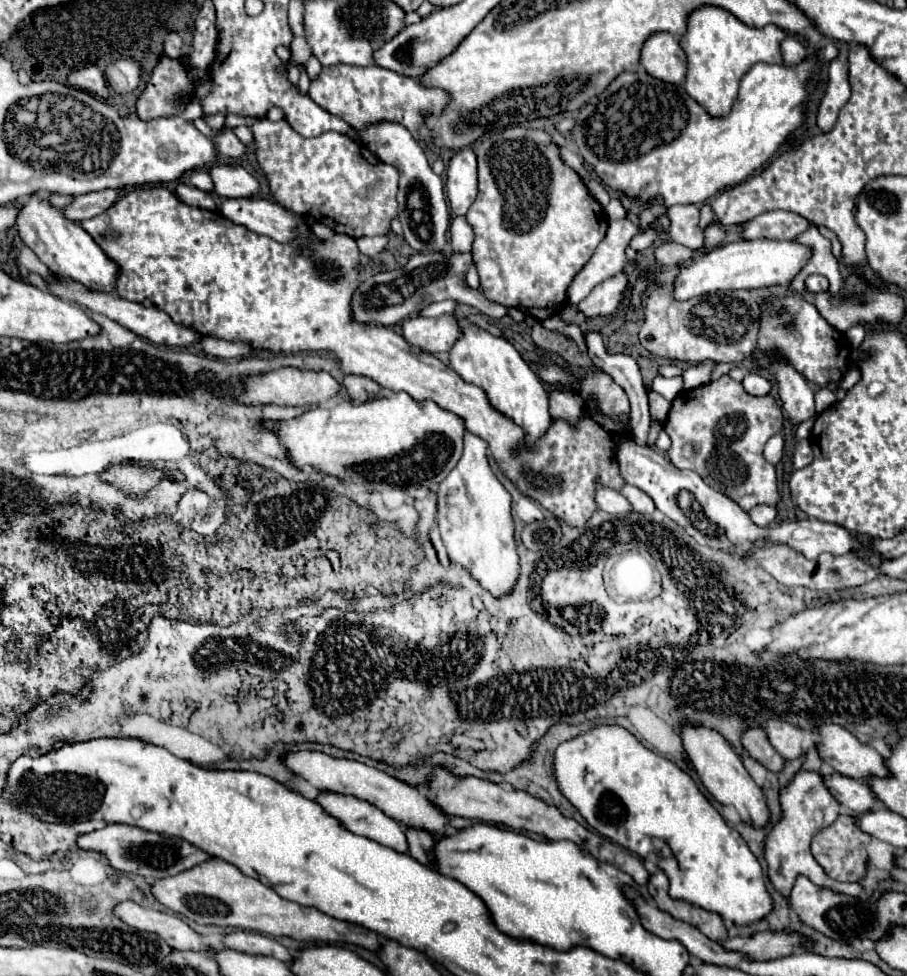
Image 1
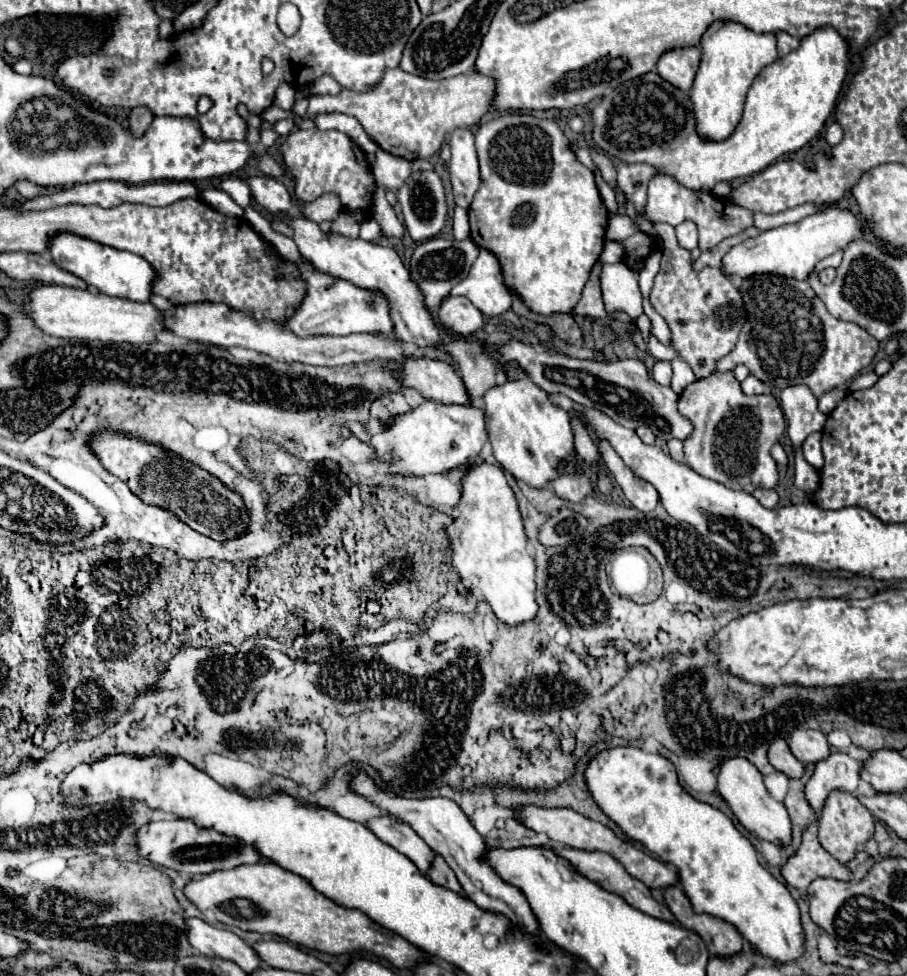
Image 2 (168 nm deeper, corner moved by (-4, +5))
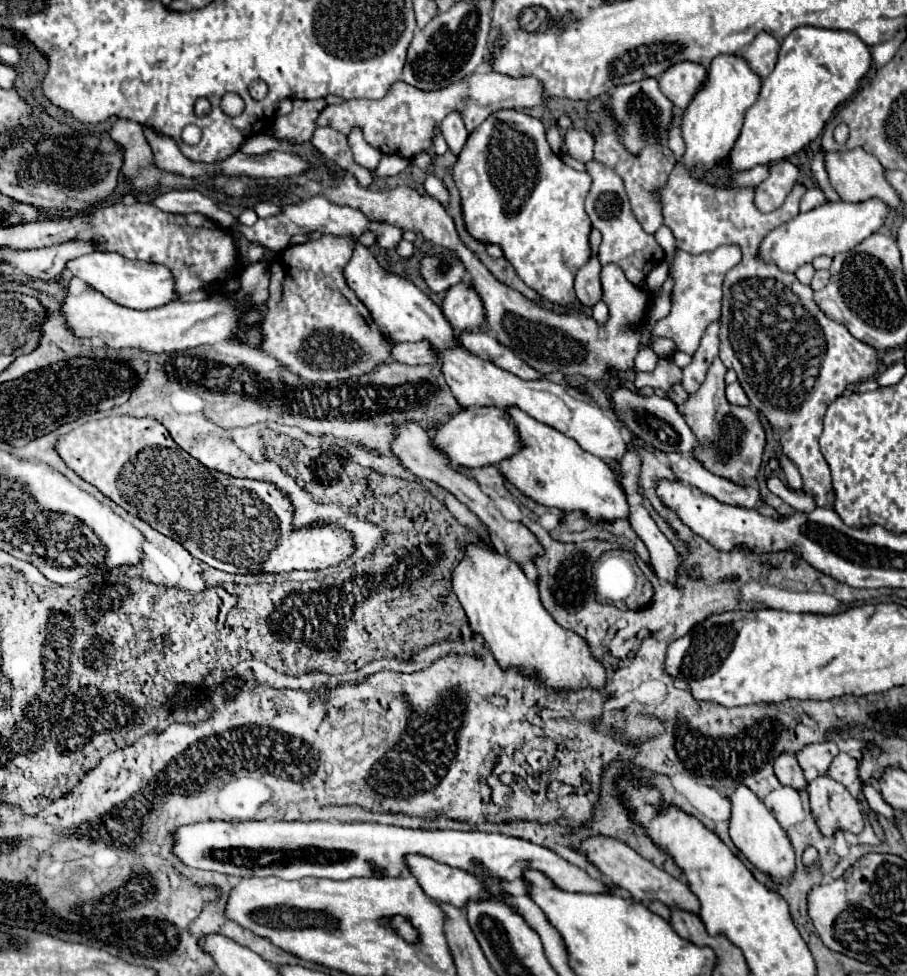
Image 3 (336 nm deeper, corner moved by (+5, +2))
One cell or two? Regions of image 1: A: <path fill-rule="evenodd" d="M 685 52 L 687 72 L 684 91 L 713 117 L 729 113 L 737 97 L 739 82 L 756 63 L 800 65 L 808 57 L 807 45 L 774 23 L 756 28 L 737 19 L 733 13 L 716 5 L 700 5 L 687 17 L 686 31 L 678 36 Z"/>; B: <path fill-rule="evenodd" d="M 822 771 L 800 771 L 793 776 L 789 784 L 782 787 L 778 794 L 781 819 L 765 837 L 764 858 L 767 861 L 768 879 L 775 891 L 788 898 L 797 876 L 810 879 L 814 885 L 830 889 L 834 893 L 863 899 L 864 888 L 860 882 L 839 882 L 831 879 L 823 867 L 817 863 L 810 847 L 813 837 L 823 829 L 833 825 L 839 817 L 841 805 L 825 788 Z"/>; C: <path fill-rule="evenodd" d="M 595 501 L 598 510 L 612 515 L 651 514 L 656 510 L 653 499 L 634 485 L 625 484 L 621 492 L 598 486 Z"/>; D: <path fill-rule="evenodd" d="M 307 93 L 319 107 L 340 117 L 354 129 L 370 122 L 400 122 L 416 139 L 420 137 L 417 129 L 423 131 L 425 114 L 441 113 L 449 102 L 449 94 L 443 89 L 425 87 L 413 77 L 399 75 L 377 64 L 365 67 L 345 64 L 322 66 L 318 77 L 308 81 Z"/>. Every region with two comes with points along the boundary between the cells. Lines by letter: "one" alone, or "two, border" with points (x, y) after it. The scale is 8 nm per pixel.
A: two, border (788, 34), (780, 43), (780, 52), (784, 63)
B: one
C: two, border (620, 492), (629, 503), (636, 513)
D: one

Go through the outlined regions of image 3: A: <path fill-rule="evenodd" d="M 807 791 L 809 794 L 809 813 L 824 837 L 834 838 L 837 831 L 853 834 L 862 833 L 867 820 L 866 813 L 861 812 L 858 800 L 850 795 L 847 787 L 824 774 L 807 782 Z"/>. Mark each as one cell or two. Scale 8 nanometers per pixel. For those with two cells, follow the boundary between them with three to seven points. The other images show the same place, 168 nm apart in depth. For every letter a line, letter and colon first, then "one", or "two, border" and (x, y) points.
A: one

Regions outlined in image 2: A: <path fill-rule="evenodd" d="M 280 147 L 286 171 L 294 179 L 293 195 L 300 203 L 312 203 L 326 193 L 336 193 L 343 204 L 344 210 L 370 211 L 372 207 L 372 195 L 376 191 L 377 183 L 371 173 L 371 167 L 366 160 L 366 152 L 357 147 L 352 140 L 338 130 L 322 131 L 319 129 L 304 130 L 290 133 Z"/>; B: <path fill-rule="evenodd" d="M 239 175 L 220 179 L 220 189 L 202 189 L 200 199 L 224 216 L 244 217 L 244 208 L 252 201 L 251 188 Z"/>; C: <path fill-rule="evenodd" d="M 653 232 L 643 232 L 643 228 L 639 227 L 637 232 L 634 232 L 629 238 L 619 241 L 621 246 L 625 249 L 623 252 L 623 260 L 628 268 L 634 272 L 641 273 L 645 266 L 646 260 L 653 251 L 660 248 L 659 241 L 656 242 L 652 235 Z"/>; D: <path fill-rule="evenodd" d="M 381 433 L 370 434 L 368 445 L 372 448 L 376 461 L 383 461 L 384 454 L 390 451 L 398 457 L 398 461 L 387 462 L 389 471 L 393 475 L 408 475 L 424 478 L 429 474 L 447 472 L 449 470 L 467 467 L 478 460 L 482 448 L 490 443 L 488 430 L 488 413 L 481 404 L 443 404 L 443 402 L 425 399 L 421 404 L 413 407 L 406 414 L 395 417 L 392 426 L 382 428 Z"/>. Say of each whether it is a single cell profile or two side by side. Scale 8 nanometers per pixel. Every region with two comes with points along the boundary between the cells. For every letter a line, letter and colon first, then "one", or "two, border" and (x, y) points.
A: one
B: two, border (219, 189), (225, 191), (243, 208)
C: one
D: one

